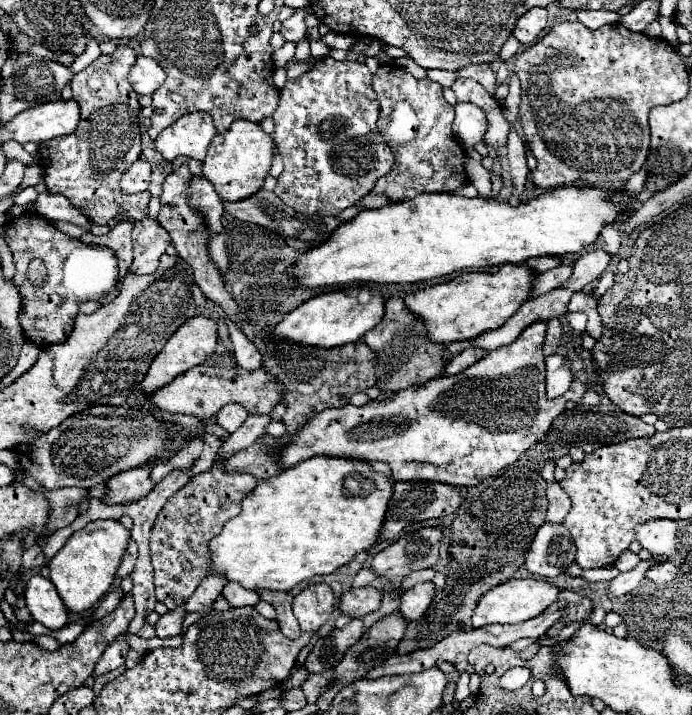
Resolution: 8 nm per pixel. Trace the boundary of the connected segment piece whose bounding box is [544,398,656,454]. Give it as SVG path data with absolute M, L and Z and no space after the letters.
M604 398L598 406L574 406L574 408L564 410L552 422L548 434L544 436L544 450L564 454L566 448L578 446L580 450L584 450L588 454L604 444L614 444L614 442L622 442L628 438L646 438L646 436L654 436L654 434L656 434L656 428L652 424L646 424L640 418L618 410L614 404L610 404Z

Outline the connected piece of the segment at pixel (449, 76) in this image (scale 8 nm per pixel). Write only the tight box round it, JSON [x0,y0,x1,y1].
[428,70,458,86]

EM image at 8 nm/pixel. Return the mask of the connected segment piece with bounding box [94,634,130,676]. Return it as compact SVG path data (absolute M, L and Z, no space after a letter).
M120 634L108 648L106 652L102 654L102 658L98 660L96 664L96 670L94 670L94 676L100 676L100 674L106 674L110 670L116 670L124 664L126 660L126 654L128 654L130 646L126 642L126 634Z

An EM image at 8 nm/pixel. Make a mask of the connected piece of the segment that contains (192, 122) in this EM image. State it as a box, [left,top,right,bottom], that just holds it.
[154,110,216,162]

